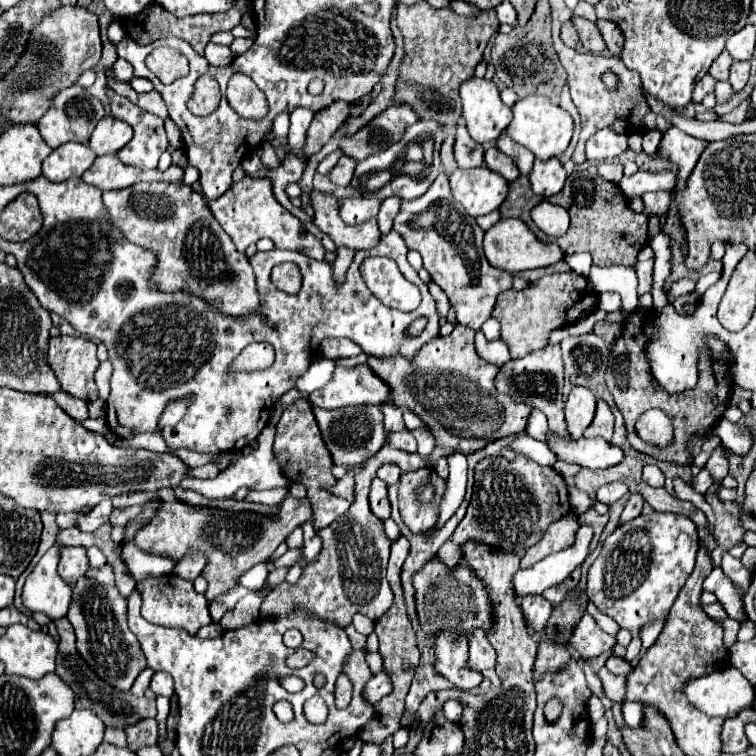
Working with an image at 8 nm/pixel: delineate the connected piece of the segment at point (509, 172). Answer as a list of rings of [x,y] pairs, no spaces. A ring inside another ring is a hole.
[[[489,147],[485,151],[485,165],[497,173],[501,173],[509,183],[519,177],[519,169],[511,157],[501,153],[497,147]]]

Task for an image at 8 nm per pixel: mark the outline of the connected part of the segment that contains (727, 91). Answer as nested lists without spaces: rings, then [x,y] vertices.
[[[719,81],[715,85],[715,95],[717,95],[717,103],[725,103],[731,99],[731,85],[729,81]]]

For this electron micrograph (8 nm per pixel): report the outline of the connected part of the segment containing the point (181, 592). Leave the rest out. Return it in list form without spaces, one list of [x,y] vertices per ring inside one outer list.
[[[148,577],[137,585],[137,589],[143,599],[141,615],[153,625],[179,627],[179,629],[187,629],[189,633],[195,635],[203,625],[211,623],[209,609],[207,609],[209,603],[207,603],[205,595],[195,593],[191,581],[185,581],[181,577]]]

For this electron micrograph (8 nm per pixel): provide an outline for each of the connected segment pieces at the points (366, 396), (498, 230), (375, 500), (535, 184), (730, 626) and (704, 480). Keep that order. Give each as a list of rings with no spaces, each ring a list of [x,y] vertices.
[[[337,367],[333,379],[309,395],[315,407],[339,409],[349,405],[385,405],[393,403],[391,387],[369,367]]]
[[[501,219],[499,223],[495,223],[495,227],[491,227],[485,233],[483,249],[485,249],[487,261],[493,267],[503,269],[503,271],[513,273],[513,275],[519,271],[527,271],[527,269],[547,267],[547,265],[553,265],[553,263],[563,259],[563,251],[559,249],[559,245],[541,243],[521,219]]]
[[[379,477],[373,479],[369,493],[369,503],[371,511],[381,519],[389,519],[391,517],[391,505],[389,505],[389,497],[387,497],[387,485],[383,481],[379,481]]]
[[[551,157],[547,161],[535,159],[533,171],[529,173],[531,187],[541,197],[551,197],[551,195],[559,193],[563,189],[565,179],[567,179],[565,169],[563,169],[563,165],[559,163],[557,157]]]
[[[727,617],[725,621],[719,621],[719,623],[721,623],[721,625],[723,625],[723,629],[725,629],[725,637],[723,637],[723,641],[725,641],[725,647],[731,647],[731,645],[737,641],[739,621],[735,621],[735,619]]]
[[[701,469],[699,475],[693,477],[693,489],[697,493],[705,493],[709,489],[709,485],[713,485],[713,479],[711,479],[711,475],[709,475],[707,469]]]

